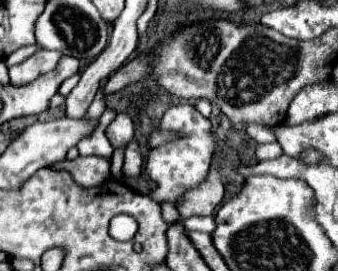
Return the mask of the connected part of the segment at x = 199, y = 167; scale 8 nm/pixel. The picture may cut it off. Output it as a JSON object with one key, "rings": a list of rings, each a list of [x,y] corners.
{"rings":[[[191,103],[171,105],[161,119],[161,129],[179,131],[179,133],[183,133],[183,137],[173,143],[153,149],[149,153],[145,171],[147,171],[149,179],[153,179],[157,183],[157,189],[151,193],[151,199],[155,199],[157,203],[161,203],[161,201],[175,203],[179,199],[179,195],[183,195],[191,187],[197,187],[207,177],[209,157],[217,145],[217,137],[215,137],[215,133],[211,133],[209,119],[205,119]]]}

